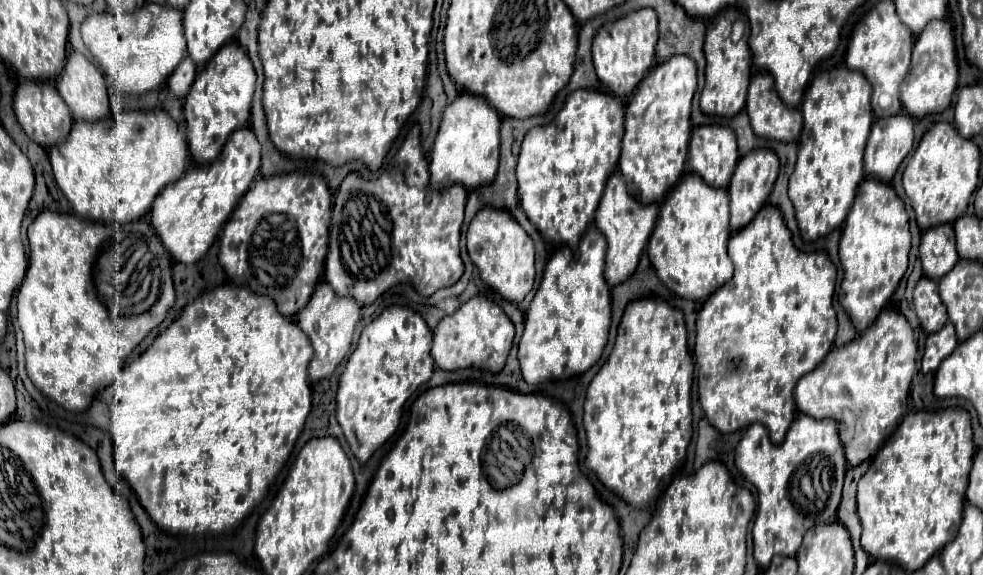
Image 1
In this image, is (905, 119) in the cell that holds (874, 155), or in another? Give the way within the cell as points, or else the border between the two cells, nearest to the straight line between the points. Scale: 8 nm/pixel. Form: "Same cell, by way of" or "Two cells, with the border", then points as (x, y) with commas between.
Same cell, by way of (878, 155)

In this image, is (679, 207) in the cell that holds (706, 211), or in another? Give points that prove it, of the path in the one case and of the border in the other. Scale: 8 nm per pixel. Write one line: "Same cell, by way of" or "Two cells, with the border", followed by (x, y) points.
Same cell, by way of (694, 216)

